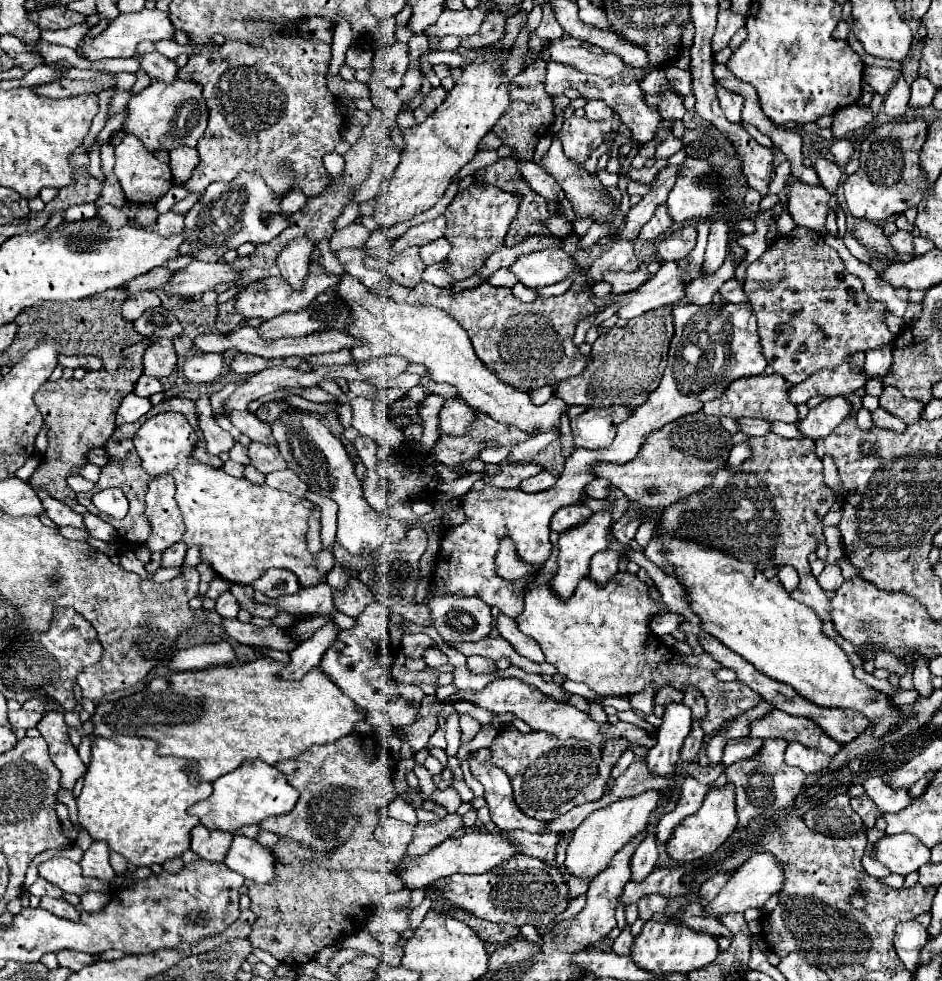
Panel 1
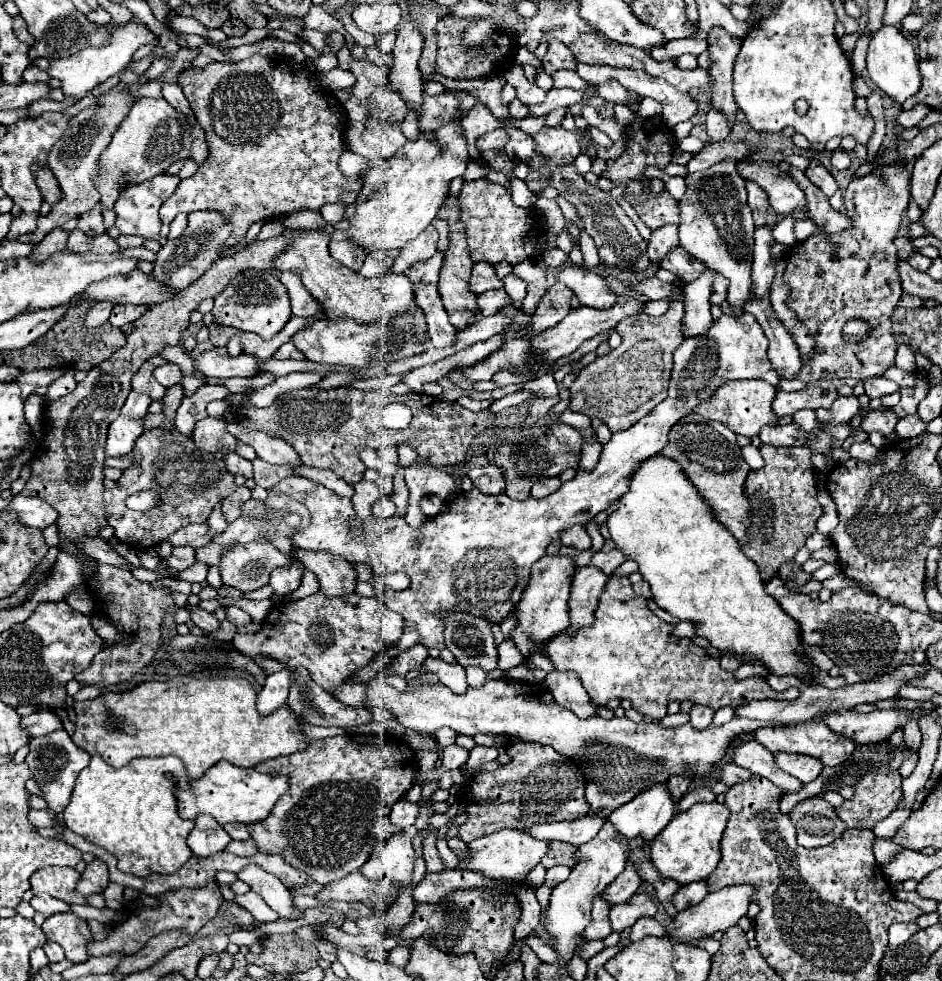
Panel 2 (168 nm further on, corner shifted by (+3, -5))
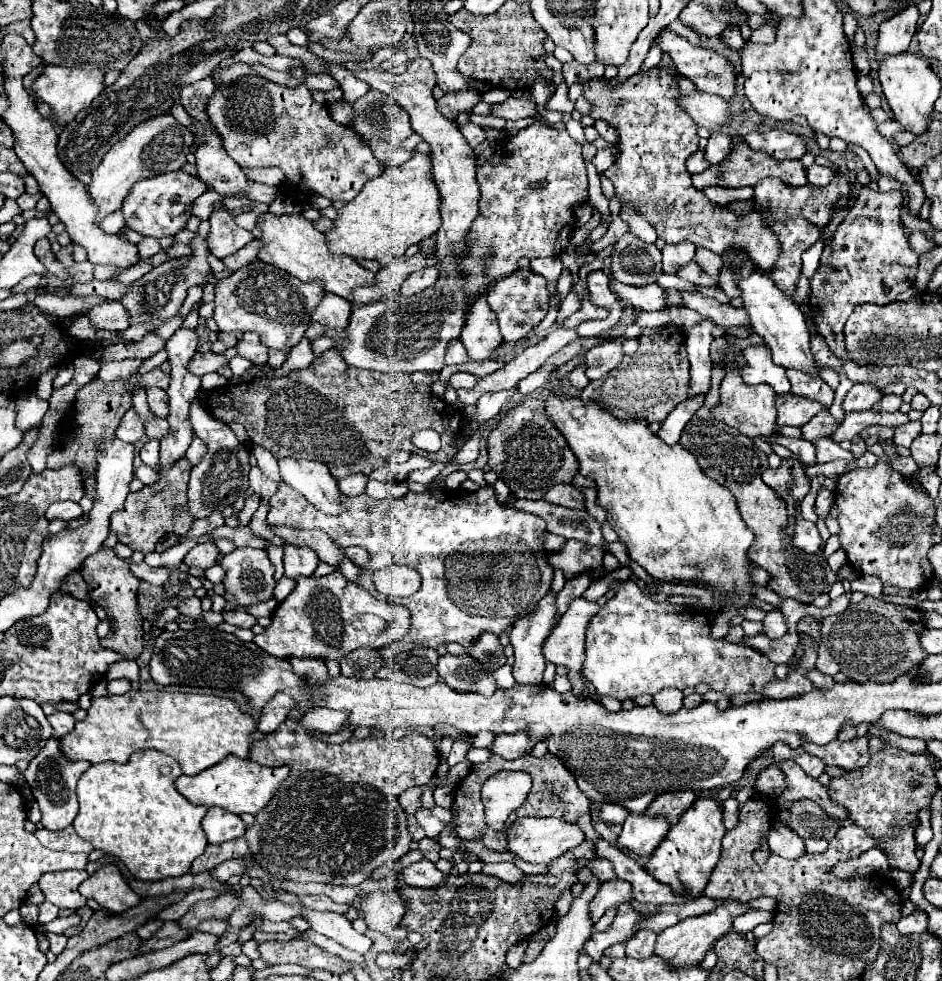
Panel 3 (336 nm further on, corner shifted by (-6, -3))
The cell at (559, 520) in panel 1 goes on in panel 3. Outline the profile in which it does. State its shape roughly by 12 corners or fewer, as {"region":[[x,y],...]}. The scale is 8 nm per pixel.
{"region":[[568,540],[550,566],[566,578],[602,568],[602,546]]}

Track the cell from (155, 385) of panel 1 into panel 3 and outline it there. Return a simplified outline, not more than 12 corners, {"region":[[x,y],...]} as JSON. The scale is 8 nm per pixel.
{"region":[[130,408],[120,422],[116,436],[136,442],[144,426],[136,408]]}

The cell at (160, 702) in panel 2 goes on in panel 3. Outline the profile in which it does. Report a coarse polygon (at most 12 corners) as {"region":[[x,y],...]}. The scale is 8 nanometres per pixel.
{"region":[[168,690],[92,698],[60,742],[124,764],[156,748],[194,776],[248,758],[232,698]]}

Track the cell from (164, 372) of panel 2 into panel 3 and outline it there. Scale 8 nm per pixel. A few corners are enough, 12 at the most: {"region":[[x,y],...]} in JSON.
{"region":[[154,368],[146,376],[130,376],[126,388],[136,386],[170,386],[170,374]]}

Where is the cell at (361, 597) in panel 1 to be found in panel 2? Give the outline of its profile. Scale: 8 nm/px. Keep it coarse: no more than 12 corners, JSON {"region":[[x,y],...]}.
{"region":[[303,550],[293,556],[317,574],[327,596],[355,590],[357,572],[327,550]]}

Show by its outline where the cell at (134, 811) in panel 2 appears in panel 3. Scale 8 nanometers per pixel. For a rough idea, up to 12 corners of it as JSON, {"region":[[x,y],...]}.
{"region":[[158,750],[90,766],[76,834],[138,880],[186,874],[208,808]]}

